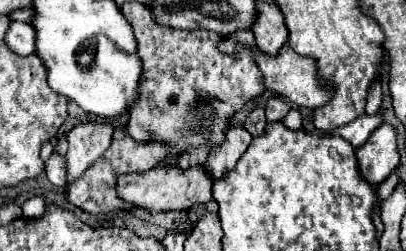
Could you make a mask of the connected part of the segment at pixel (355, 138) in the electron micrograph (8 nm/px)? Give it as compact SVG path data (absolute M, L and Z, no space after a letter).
M377 112L375 116L359 116L357 120L353 120L353 122L349 122L349 124L345 124L345 126L339 126L339 128L335 128L335 132L341 136L341 138L345 138L345 140L349 140L349 144L353 146L353 148L359 148L369 136L371 136L371 132L381 124L381 112Z

